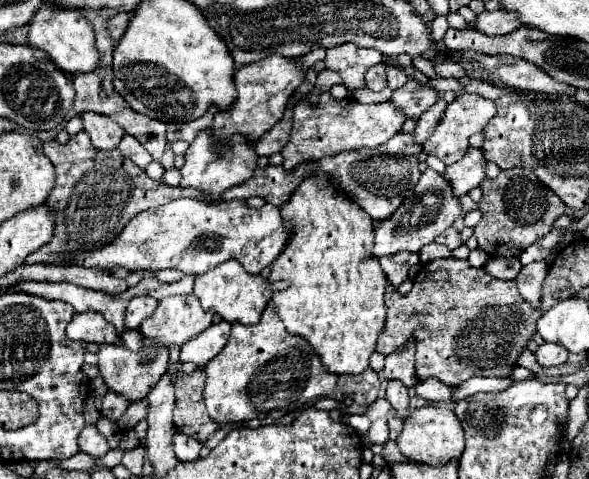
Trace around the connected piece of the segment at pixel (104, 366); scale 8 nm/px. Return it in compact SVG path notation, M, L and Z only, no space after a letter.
M104 343L98 349L98 367L100 373L108 385L108 389L126 395L130 401L140 401L144 399L144 395L148 393L150 385L154 385L154 381L158 381L158 377L166 371L168 365L168 349L166 347L158 347L156 349L156 357L152 361L144 361L146 353L132 353L128 347L124 345L114 345L114 343Z

